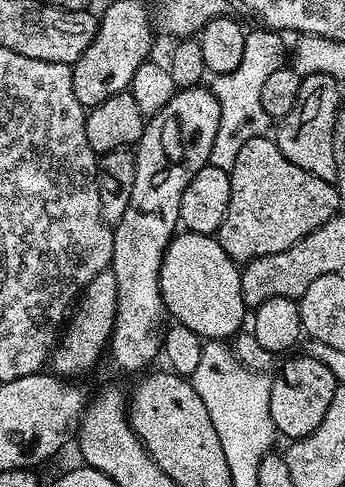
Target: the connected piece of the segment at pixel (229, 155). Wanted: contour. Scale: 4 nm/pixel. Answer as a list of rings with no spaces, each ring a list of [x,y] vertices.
[[[258,29],[247,33],[241,64],[233,72],[214,75],[210,79],[212,82],[209,82],[209,88],[214,92],[221,108],[221,120],[218,122],[216,139],[210,150],[209,164],[228,172],[237,158],[237,153],[241,152],[242,145],[253,138],[262,138],[270,131],[271,119],[261,101],[262,87],[271,73],[277,72],[287,60],[287,48],[282,45],[284,37],[276,31]]]

